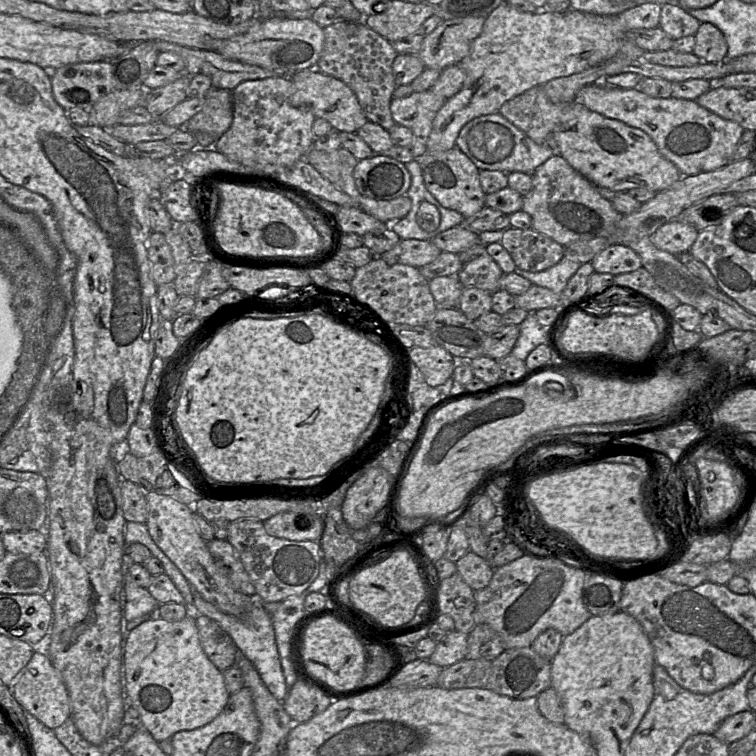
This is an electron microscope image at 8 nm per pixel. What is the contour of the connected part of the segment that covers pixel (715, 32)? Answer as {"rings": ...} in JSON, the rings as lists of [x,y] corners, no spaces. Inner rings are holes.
{"rings":[[[701,23],[695,36],[693,54],[702,62],[716,63],[727,59],[727,42],[723,33],[711,23]]]}

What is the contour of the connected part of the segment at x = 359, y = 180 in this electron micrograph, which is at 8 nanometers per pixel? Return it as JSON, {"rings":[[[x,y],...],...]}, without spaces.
{"rings":[[[386,155],[358,161],[354,169],[358,191],[375,200],[392,200],[407,193],[411,176],[406,166]]]}

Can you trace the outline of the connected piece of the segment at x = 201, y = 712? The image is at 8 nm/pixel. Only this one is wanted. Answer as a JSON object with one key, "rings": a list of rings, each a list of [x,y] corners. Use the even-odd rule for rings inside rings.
{"rings":[[[157,615],[133,628],[127,638],[124,656],[126,700],[137,708],[142,725],[161,742],[182,730],[193,730],[212,722],[225,708],[230,692],[224,674],[205,653],[199,638],[196,618],[187,615],[180,621],[168,621]]]}

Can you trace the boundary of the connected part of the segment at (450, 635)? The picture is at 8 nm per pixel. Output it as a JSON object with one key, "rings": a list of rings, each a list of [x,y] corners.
{"rings":[[[457,630],[449,631],[429,657],[429,661],[442,668],[454,665],[467,656],[468,634]]]}

